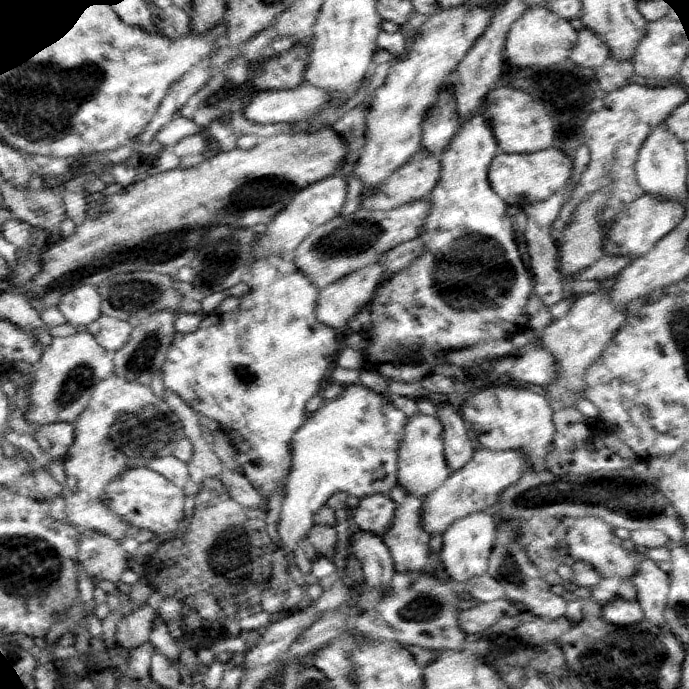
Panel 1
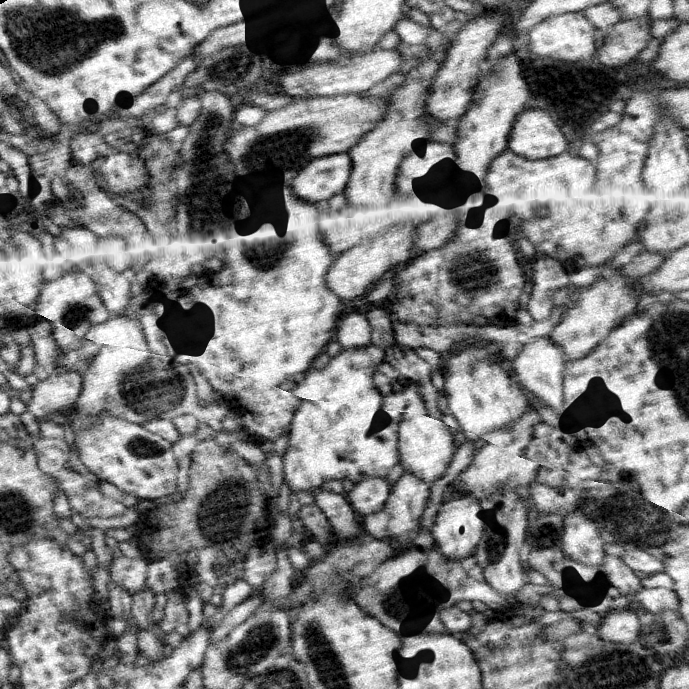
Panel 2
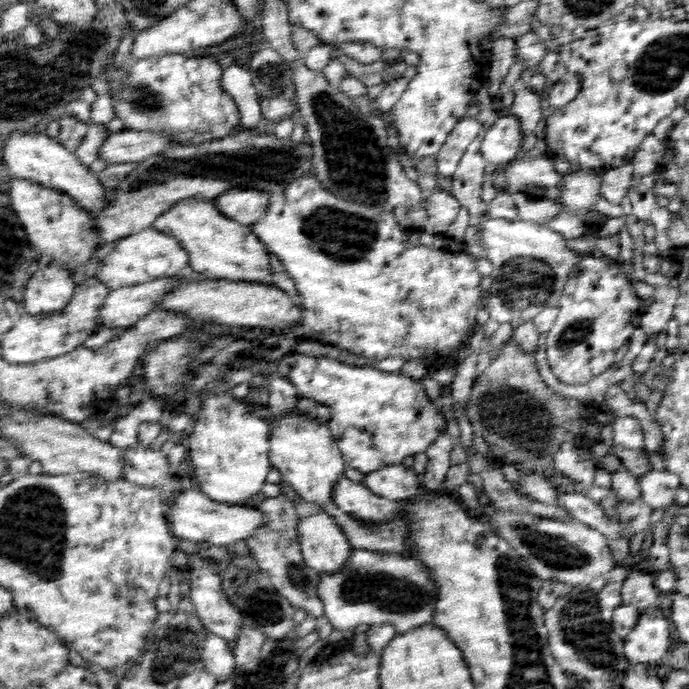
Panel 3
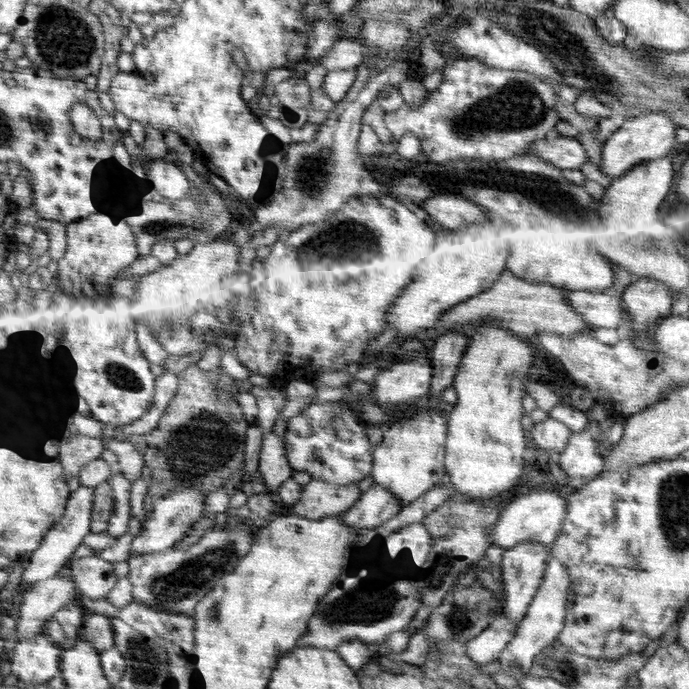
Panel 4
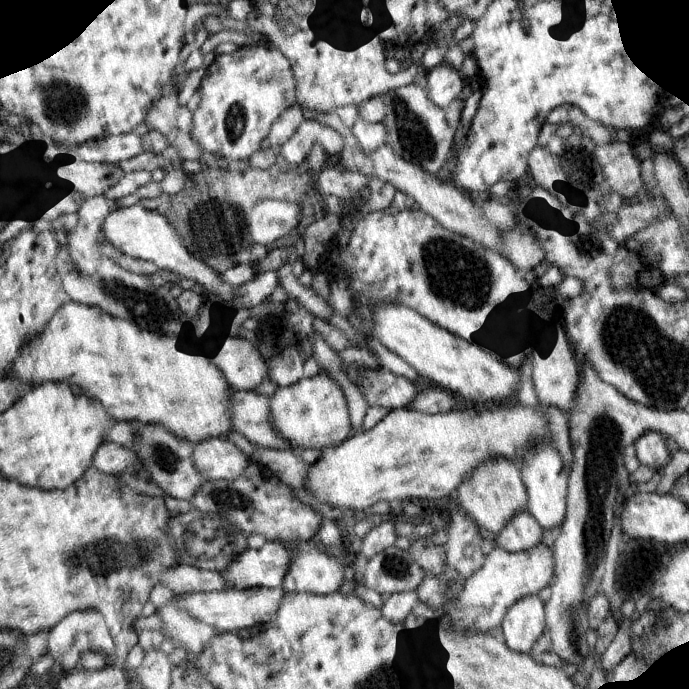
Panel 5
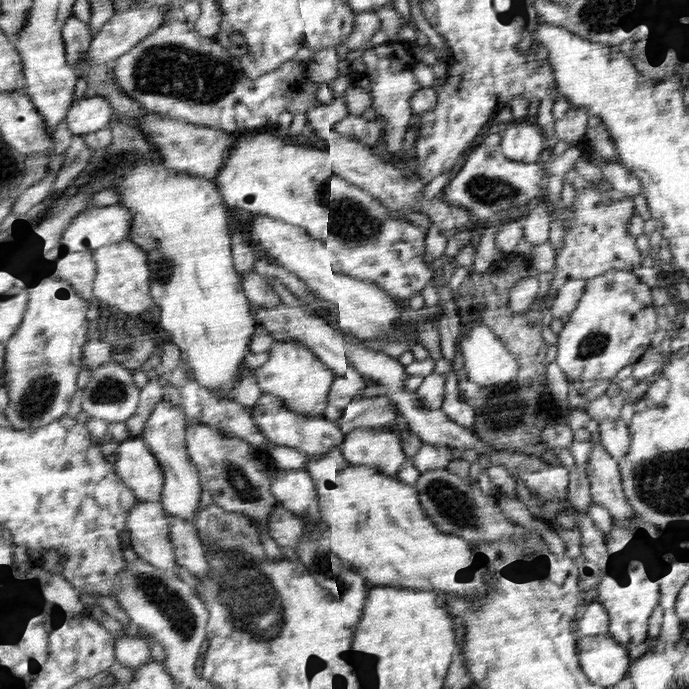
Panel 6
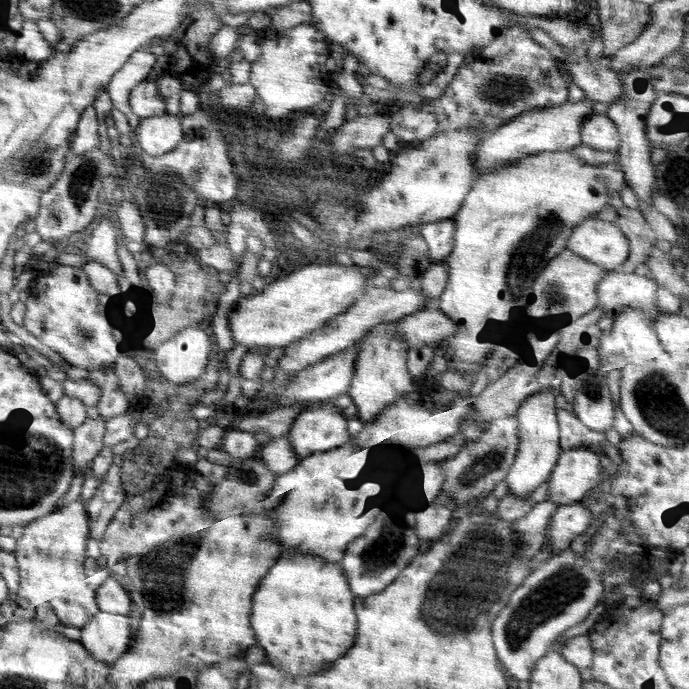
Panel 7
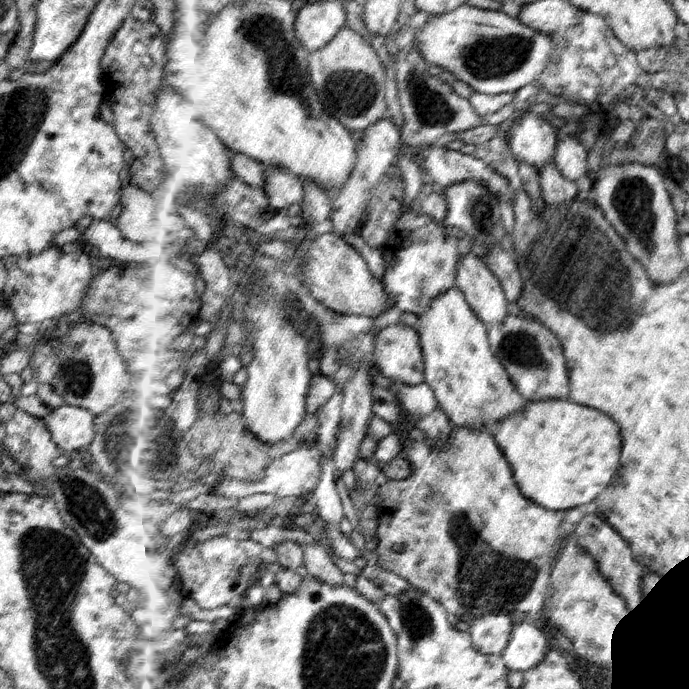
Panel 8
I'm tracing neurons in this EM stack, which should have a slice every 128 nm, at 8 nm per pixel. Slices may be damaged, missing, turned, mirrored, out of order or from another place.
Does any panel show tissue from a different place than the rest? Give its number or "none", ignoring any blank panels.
none

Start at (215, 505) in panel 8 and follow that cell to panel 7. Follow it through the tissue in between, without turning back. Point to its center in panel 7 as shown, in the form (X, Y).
(101, 246)

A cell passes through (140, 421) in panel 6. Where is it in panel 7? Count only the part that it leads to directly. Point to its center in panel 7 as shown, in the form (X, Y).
(573, 435)

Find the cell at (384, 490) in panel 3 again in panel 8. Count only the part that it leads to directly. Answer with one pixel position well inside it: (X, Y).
(398, 353)

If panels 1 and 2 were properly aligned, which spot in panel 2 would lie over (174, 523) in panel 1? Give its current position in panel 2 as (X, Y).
(167, 489)

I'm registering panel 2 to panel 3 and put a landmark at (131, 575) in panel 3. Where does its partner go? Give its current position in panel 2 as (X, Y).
(621, 428)

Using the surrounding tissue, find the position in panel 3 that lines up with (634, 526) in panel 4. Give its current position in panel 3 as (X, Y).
(82, 529)

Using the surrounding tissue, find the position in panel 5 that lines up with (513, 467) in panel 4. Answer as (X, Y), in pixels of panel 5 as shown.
(331, 513)

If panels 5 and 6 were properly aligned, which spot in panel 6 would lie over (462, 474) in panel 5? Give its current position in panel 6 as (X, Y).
(172, 292)

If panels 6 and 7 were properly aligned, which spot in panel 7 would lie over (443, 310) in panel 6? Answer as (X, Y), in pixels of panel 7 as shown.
(235, 301)

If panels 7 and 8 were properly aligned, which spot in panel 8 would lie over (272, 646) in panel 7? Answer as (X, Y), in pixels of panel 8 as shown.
(594, 503)

